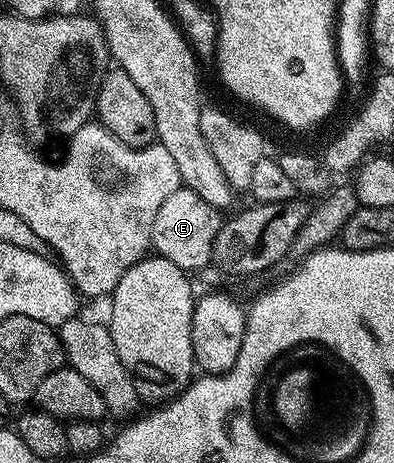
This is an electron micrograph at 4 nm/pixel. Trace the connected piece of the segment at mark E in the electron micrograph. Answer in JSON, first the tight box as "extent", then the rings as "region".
{"extent":[151,187,222,271],"region":[[[182,187],[179,191],[175,191],[175,195],[170,195],[163,202],[163,207],[159,207],[159,215],[155,215],[155,223],[151,227],[152,252],[163,259],[171,259],[175,267],[186,271],[201,269],[205,264],[208,266],[213,259],[215,235],[219,235],[222,220],[222,214],[215,207],[211,207],[207,199],[199,199],[195,191]]]}

